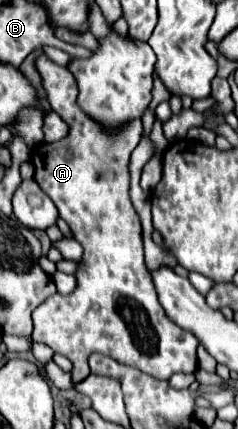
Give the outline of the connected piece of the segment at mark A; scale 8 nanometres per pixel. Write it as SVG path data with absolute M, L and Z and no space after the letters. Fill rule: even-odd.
M44 53L36 57L36 69L42 77L42 87L46 89L50 107L68 121L68 135L54 143L42 143L32 151L32 165L34 165L34 179L38 181L40 189L56 203L60 217L68 223L74 233L74 239L84 247L84 257L76 269L76 289L68 295L52 295L44 301L34 313L34 333L32 341L42 341L44 345L52 347L56 353L68 357L72 361L72 381L80 383L90 375L88 357L92 353L104 353L110 357L120 357L124 365L136 367L156 379L168 379L174 373L194 373L198 369L196 347L198 339L192 337L186 329L180 329L176 323L168 321L164 309L160 309L160 301L156 297L150 271L144 263L144 249L142 249L142 227L140 219L130 203L128 197L128 159L134 147L140 143L142 137L142 123L132 121L124 133L108 133L96 125L78 105L76 105L76 81L72 73L50 61Z

